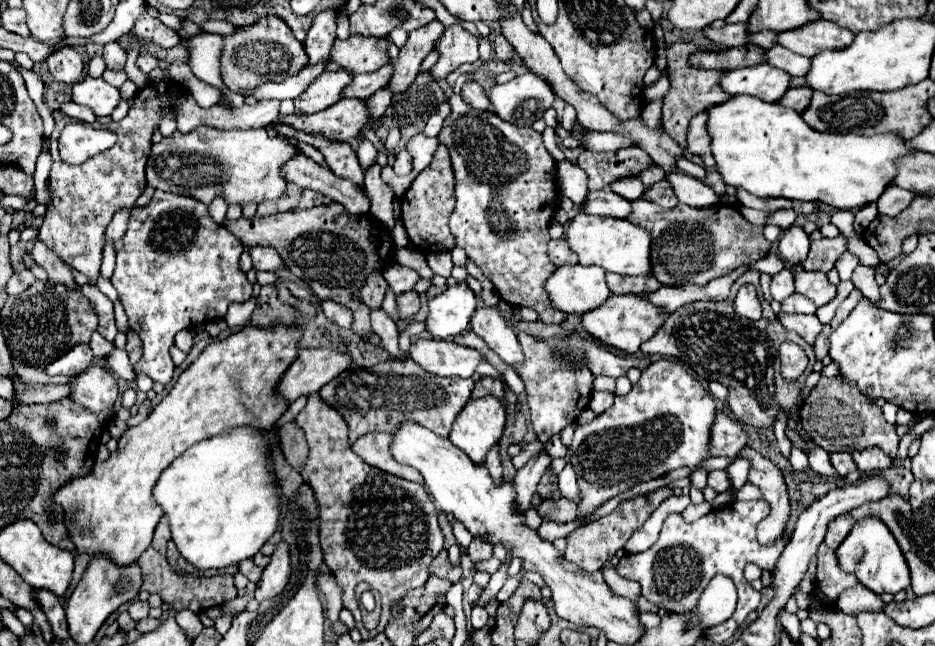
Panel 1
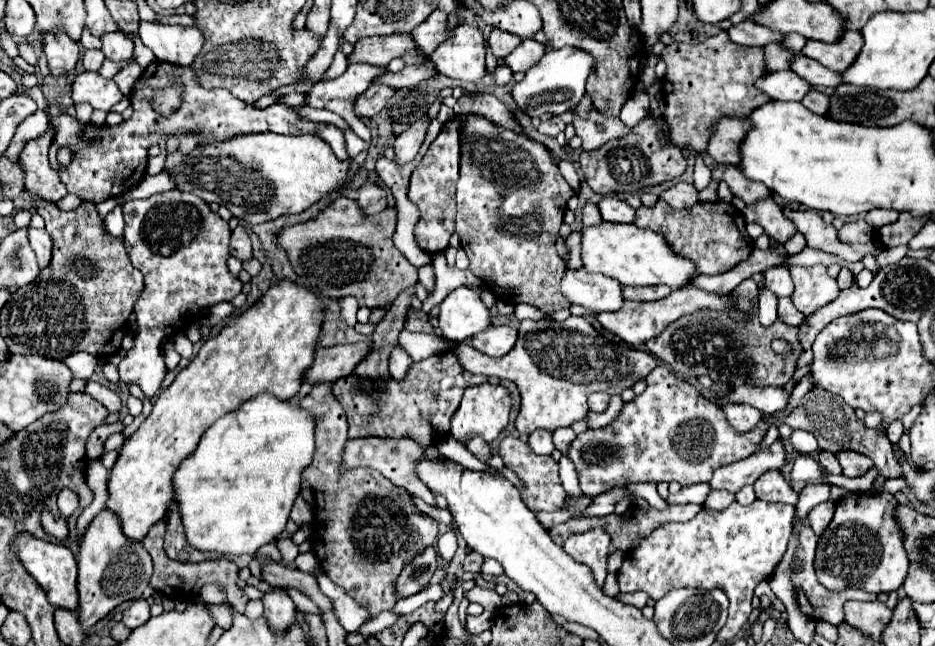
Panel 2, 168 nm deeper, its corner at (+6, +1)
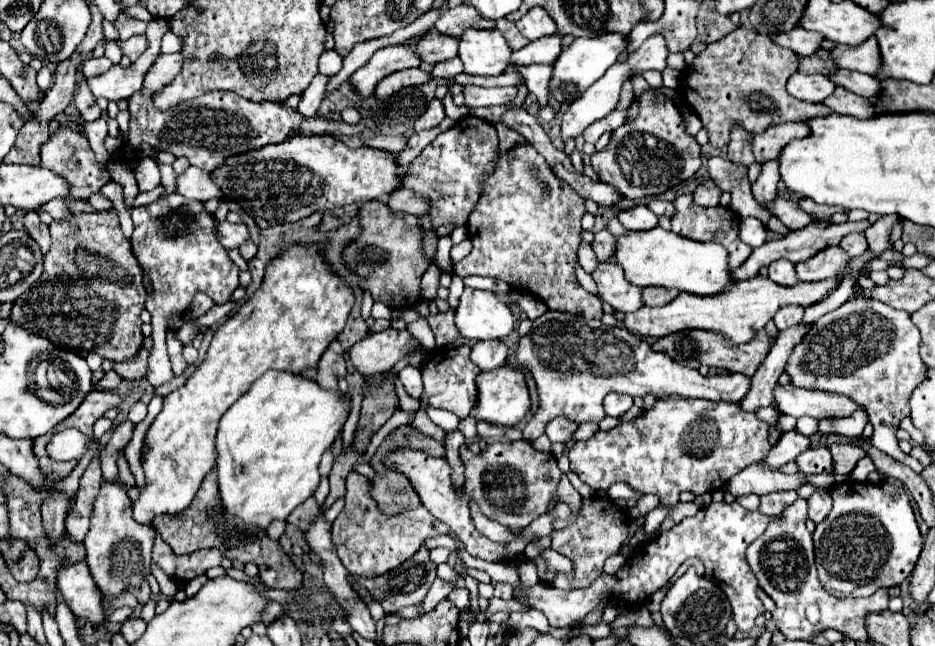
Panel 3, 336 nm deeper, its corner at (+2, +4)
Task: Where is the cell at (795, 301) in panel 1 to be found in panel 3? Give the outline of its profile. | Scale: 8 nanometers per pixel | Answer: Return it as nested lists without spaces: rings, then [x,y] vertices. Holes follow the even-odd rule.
[[[784,306],[784,308],[780,308],[778,314],[774,316],[774,322],[776,322],[778,330],[786,330],[786,328],[790,328],[790,326],[800,324],[802,316],[804,316],[804,308],[800,308],[800,306]]]

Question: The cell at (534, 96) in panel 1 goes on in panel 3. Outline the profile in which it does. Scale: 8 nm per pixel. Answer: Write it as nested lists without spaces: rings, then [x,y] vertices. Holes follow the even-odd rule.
[[[604,34],[596,38],[576,38],[572,46],[564,48],[556,64],[552,66],[552,80],[548,90],[556,96],[558,102],[570,104],[576,100],[590,84],[594,84],[598,78],[604,76],[604,72],[618,60],[620,52],[628,50],[628,38],[618,34]]]

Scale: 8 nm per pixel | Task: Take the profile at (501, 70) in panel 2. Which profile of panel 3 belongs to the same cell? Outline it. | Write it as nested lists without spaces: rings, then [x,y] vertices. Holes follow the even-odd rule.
[[[464,86],[464,106],[466,108],[480,108],[480,106],[494,106],[506,104],[518,94],[518,88],[478,88],[478,86]]]

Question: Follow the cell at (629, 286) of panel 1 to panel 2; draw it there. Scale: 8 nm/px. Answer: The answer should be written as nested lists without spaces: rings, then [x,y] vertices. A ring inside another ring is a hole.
[[[622,287],[622,295],[624,299],[630,299],[630,301],[658,301],[662,297],[666,297],[672,289],[670,287]]]

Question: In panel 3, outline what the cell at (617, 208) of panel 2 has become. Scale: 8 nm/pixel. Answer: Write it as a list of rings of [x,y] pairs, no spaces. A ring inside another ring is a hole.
[[[634,206],[632,210],[618,212],[618,220],[634,232],[644,232],[652,230],[658,226],[658,216],[648,208],[648,206]]]

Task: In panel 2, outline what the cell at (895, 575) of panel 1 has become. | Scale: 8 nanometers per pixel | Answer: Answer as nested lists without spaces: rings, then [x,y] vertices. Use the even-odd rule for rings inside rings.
[[[854,493],[852,497],[836,503],[836,513],[824,535],[818,539],[816,549],[816,575],[818,581],[840,591],[844,587],[860,587],[868,593],[890,593],[902,587],[908,573],[908,557],[902,545],[900,529],[894,521],[896,499],[892,493]]]

